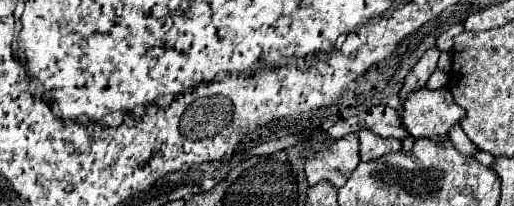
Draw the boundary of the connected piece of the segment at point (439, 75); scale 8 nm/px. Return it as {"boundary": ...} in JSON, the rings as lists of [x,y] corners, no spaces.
{"boundary":[[[437,68],[429,78],[426,88],[430,90],[436,90],[448,86],[448,84],[449,74]]]}

